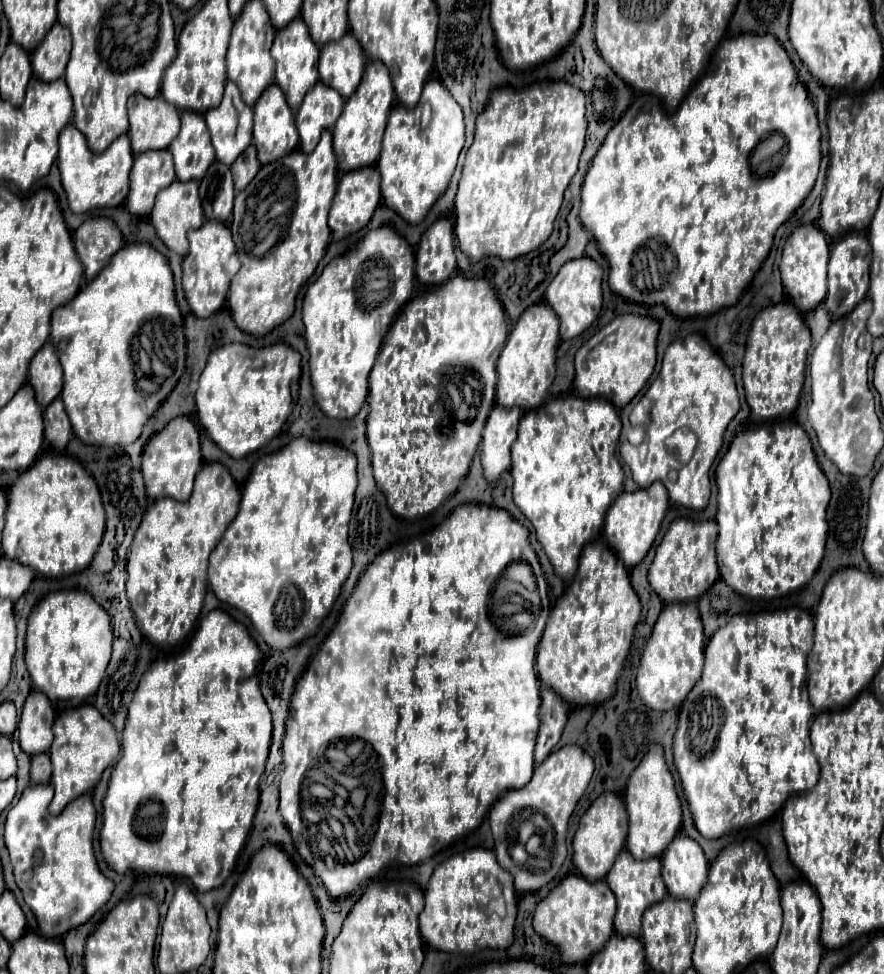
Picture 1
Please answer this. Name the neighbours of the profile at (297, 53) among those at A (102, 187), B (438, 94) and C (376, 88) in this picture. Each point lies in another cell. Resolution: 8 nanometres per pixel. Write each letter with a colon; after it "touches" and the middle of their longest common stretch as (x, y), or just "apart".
A: apart
B: apart
C: apart

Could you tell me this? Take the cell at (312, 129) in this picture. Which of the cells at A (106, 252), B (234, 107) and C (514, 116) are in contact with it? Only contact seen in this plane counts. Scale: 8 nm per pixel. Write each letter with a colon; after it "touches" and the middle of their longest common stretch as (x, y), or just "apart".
A: apart
B: apart
C: apart

